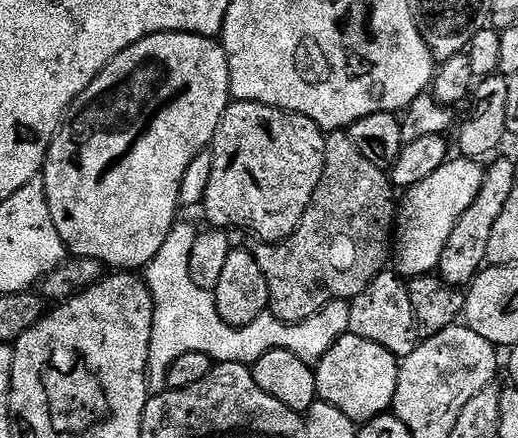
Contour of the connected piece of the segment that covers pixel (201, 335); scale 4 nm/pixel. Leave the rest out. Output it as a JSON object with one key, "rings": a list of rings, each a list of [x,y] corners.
{"rings":[[[176,222],[169,230],[161,250],[153,254],[145,269],[145,283],[152,298],[153,330],[147,359],[147,390],[151,396],[160,396],[165,391],[167,371],[181,354],[207,356],[219,364],[254,365],[269,350],[289,350],[309,365],[318,365],[319,359],[334,344],[351,331],[350,303],[335,300],[327,304],[313,318],[299,324],[282,324],[270,314],[258,316],[249,326],[230,328],[215,309],[215,297],[211,292],[202,292],[189,278],[189,254],[197,228],[191,224]]]}

